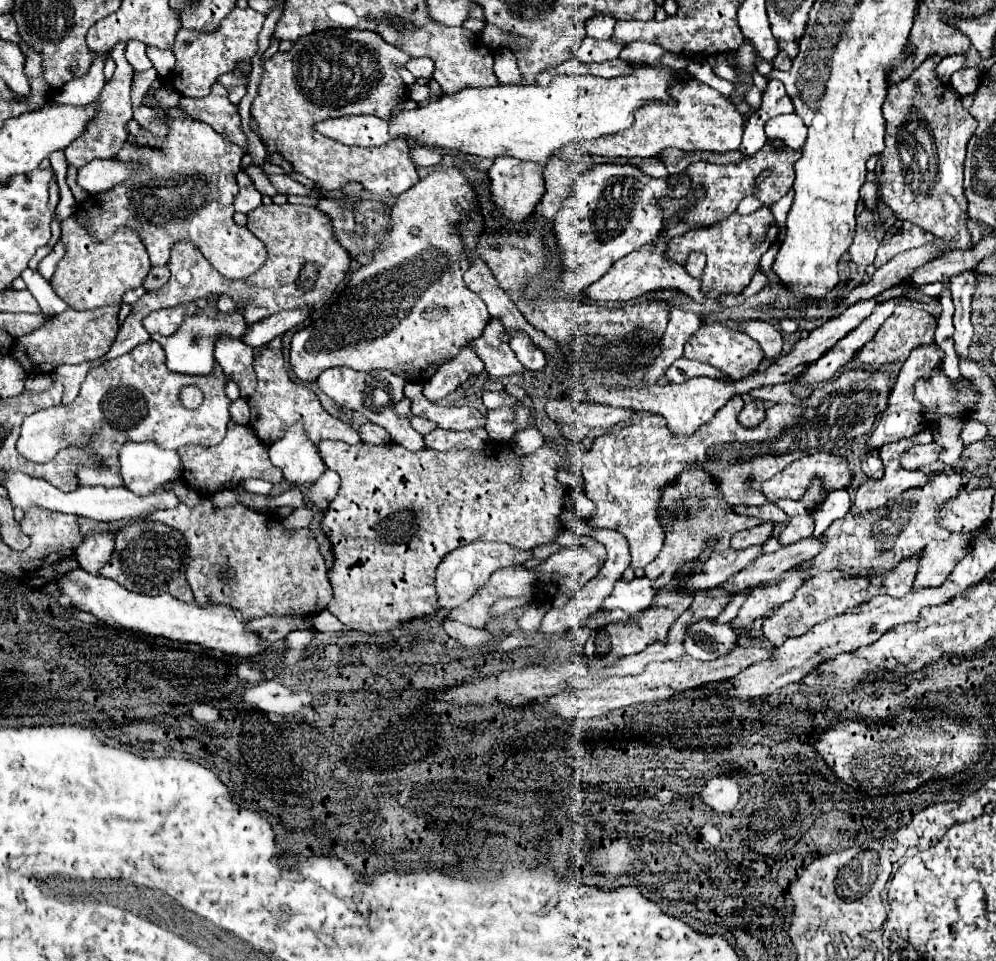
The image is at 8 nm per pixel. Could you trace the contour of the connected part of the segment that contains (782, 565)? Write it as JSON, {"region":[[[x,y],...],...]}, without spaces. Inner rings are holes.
{"region":[[[802,538],[800,542],[786,546],[786,548],[780,548],[774,554],[758,556],[758,560],[752,560],[742,572],[734,574],[734,578],[728,578],[720,586],[726,588],[726,592],[730,592],[730,594],[744,590],[744,588],[752,588],[758,582],[778,578],[780,574],[784,574],[792,566],[800,564],[800,560],[804,562],[804,560],[816,556],[816,550],[820,550],[820,548],[822,548],[820,538]]]}

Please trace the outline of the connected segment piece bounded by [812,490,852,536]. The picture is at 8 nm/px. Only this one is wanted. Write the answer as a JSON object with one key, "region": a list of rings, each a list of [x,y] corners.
{"region":[[[836,490],[836,492],[830,492],[828,498],[814,508],[812,516],[816,520],[816,530],[812,536],[820,536],[836,518],[842,518],[844,514],[848,514],[850,510],[850,494],[846,490]]]}

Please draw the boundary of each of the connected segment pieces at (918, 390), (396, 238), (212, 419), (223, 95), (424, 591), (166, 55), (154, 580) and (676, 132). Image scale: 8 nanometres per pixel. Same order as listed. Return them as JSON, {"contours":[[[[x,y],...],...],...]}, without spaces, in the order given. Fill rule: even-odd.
{"contours":[[[[940,366],[932,372],[930,380],[916,384],[914,396],[918,402],[922,402],[928,424],[936,424],[944,416],[970,416],[976,404],[976,394],[972,392],[970,384],[966,380],[962,380],[958,386],[950,384]]],[[[456,168],[430,172],[418,184],[398,196],[396,204],[392,206],[392,230],[388,234],[390,240],[386,242],[386,248],[378,250],[370,264],[352,272],[348,286],[330,304],[322,320],[318,318],[308,328],[302,328],[294,334],[290,348],[290,366],[294,374],[302,382],[314,382],[322,370],[330,366],[346,366],[362,372],[388,370],[402,376],[406,382],[426,384],[428,378],[434,376],[434,372],[446,360],[452,360],[466,346],[466,342],[478,338],[490,314],[486,310],[486,304],[478,296],[474,296],[474,292],[470,292],[470,288],[466,288],[464,284],[462,274],[466,272],[470,262],[462,254],[464,244],[458,238],[458,232],[454,232],[458,222],[464,218],[464,210],[474,210],[476,206],[476,192],[466,182],[464,174]],[[412,226],[420,228],[418,236],[410,234]],[[430,304],[450,310],[440,320],[428,322],[422,318],[422,312]]],[[[148,340],[148,342],[132,348],[128,354],[114,358],[114,360],[106,360],[102,366],[90,370],[86,380],[82,382],[80,394],[76,396],[76,400],[72,404],[46,408],[46,410],[40,410],[40,412],[32,414],[30,418],[26,418],[22,424],[22,434],[18,438],[18,452],[32,462],[40,462],[40,442],[42,442],[40,434],[54,434],[50,438],[50,444],[54,446],[52,448],[54,454],[62,446],[76,446],[76,448],[90,452],[90,458],[94,458],[98,464],[118,470],[118,466],[120,466],[118,448],[130,440],[132,442],[154,442],[164,450],[178,450],[186,444],[214,446],[214,444],[222,442],[222,438],[226,434],[226,422],[230,420],[230,414],[228,414],[230,399],[224,391],[225,382],[226,378],[219,364],[214,366],[214,372],[210,376],[182,376],[182,374],[170,372],[164,364],[162,346],[154,340]],[[188,384],[194,384],[204,392],[204,404],[196,410],[186,410],[178,402],[180,388],[188,386]]],[[[214,84],[212,92],[206,98],[180,98],[178,108],[190,118],[210,124],[218,134],[230,138],[230,142],[248,150],[248,138],[242,130],[242,120],[238,114],[238,106],[230,104],[228,92],[222,84]]],[[[322,440],[318,442],[318,452],[322,462],[340,474],[340,490],[336,494],[336,498],[328,504],[324,518],[320,522],[324,534],[328,536],[328,540],[332,542],[332,554],[334,554],[334,564],[328,570],[328,580],[332,584],[332,600],[328,602],[328,610],[348,628],[348,630],[362,630],[362,632],[392,632],[396,628],[400,628],[404,622],[410,622],[414,618],[422,618],[422,616],[430,616],[436,610],[440,610],[438,604],[438,596],[436,596],[436,586],[434,586],[434,578],[436,578],[436,566],[442,562],[442,558],[456,550],[458,546],[470,544],[470,542],[504,542],[510,544],[518,550],[532,550],[534,546],[540,544],[548,544],[554,542],[558,530],[560,530],[560,520],[558,516],[563,512],[565,506],[565,498],[567,490],[556,480],[556,470],[560,466],[564,466],[564,458],[550,446],[542,446],[536,452],[532,452],[530,456],[524,458],[514,458],[512,450],[508,446],[502,444],[486,444],[484,450],[480,452],[472,452],[472,450],[450,450],[450,452],[438,452],[432,448],[424,448],[420,452],[410,452],[406,448],[402,448],[400,444],[346,444],[346,442],[336,442],[336,440]]],[[[148,46],[146,54],[148,54],[148,58],[152,60],[152,66],[156,68],[156,72],[158,72],[160,78],[170,76],[170,72],[174,70],[174,64],[176,64],[176,58],[174,58],[172,50],[160,50],[160,48]]],[[[138,522],[120,528],[114,534],[114,552],[106,566],[100,570],[104,578],[116,580],[120,586],[142,592],[170,592],[174,598],[182,602],[192,602],[192,590],[186,582],[186,566],[188,566],[188,544],[186,538],[160,522]]],[[[688,80],[686,84],[674,84],[670,90],[674,104],[646,104],[644,110],[636,112],[634,124],[618,134],[602,136],[598,140],[580,140],[578,144],[566,144],[554,156],[566,156],[570,164],[582,164],[586,156],[602,156],[610,162],[616,158],[652,158],[664,148],[680,148],[686,152],[708,150],[708,152],[728,152],[738,150],[744,132],[742,114],[734,104],[720,92],[702,84],[700,80]]]]}

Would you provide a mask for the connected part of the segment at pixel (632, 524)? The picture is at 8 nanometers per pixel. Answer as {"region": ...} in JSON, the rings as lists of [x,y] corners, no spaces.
{"region":[[[848,368],[848,370],[840,372],[834,380],[814,388],[810,392],[810,396],[802,400],[802,404],[772,404],[766,410],[766,420],[762,424],[758,424],[756,428],[742,428],[738,424],[736,418],[738,418],[740,408],[744,406],[744,400],[742,400],[742,396],[732,396],[728,400],[728,404],[724,404],[718,410],[718,414],[714,414],[706,424],[702,424],[702,428],[698,428],[692,436],[674,436],[670,432],[666,420],[662,420],[662,416],[658,416],[658,414],[648,414],[622,430],[602,434],[600,438],[594,440],[592,448],[588,452],[584,452],[574,464],[574,470],[578,474],[582,474],[582,478],[584,478],[586,496],[594,502],[594,512],[584,522],[594,530],[610,528],[610,530],[624,534],[630,544],[632,570],[644,568],[658,556],[658,552],[664,544],[664,528],[660,526],[658,514],[656,514],[656,508],[660,502],[660,492],[666,488],[668,482],[676,480],[680,476],[680,472],[684,472],[688,466],[696,464],[700,468],[704,468],[718,482],[718,488],[724,494],[724,500],[730,502],[732,506],[762,506],[762,504],[766,504],[766,498],[760,492],[762,482],[766,482],[774,474],[782,472],[786,468],[786,464],[800,460],[804,456],[816,454],[816,452],[838,452],[840,446],[846,446],[850,440],[854,440],[858,436],[866,436],[872,430],[874,420],[882,412],[886,412],[888,394],[890,394],[890,388],[894,386],[894,380],[896,380],[896,376],[890,376],[880,370],[866,372],[866,370]]]}

